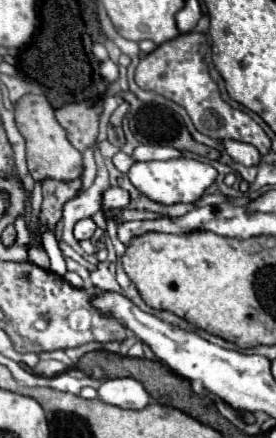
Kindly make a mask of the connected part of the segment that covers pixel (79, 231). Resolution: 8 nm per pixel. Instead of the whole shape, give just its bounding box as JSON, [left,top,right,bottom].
[74,218,96,240]

